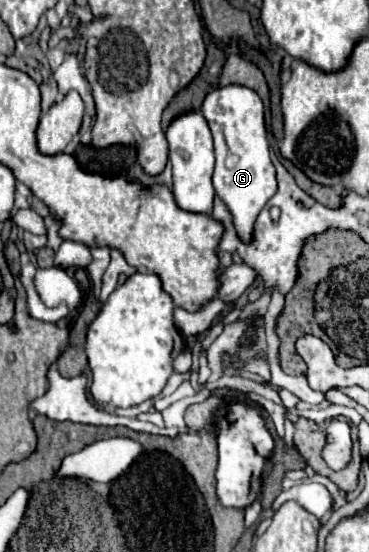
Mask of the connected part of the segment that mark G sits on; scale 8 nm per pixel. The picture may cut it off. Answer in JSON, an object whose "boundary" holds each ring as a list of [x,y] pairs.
{"boundary":[[[226,85],[210,91],[200,107],[214,135],[214,189],[234,215],[234,225],[242,241],[250,241],[254,219],[266,201],[276,193],[276,171],[270,161],[270,149],[264,127],[264,105],[258,93],[244,85]]]}

